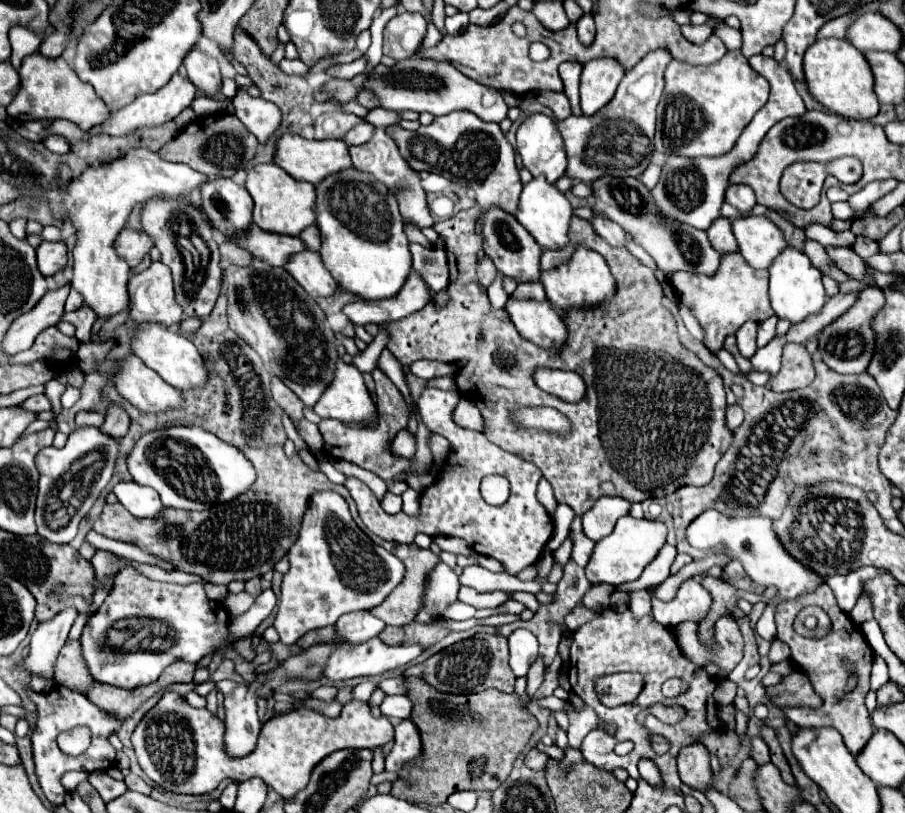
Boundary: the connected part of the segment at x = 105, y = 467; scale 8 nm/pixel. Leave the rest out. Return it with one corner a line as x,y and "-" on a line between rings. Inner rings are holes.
78,427
74,433
70,433
64,449
46,447
36,455
36,467
40,473
38,503
36,503
38,535
42,535
52,543
70,543
76,537
78,523
82,521
82,517
88,515
98,495
112,479
116,453
118,453
118,439
102,435
100,429
94,427
-
92,451
100,453
100,459
84,459
-
68,511
72,511
72,523
64,525
62,517
68,515

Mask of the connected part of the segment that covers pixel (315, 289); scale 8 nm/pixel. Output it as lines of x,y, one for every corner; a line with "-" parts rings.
300,251
288,259
284,269
288,273
292,273
292,277
310,295
316,293
318,297
328,297
328,295
334,295
338,291
338,283
328,273
328,269
324,269
324,265
320,261
320,253

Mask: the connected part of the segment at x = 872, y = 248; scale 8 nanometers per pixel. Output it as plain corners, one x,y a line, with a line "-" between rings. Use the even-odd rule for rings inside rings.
856,237
856,243
854,243
854,249
860,257
868,257
868,255
874,255
880,251
880,245
872,239
864,239
864,237

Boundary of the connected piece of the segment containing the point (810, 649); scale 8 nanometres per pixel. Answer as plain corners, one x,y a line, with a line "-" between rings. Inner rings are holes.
826,583
820,585
820,589
816,589
816,593
804,593
804,597
798,597
794,601
780,601
774,611
774,621
776,621
776,629
778,629
776,639
780,639
782,643
786,643
790,647
790,661
794,665
798,665
798,669
804,675
808,675
810,683
814,685
814,691
820,693
820,697
824,697
824,705
818,709
782,707
784,715
798,727
836,727
840,731
840,735
844,737
848,751
852,755
858,755
874,733
872,719
870,719
870,713
864,703
864,697
870,691
870,669
872,669
874,651
866,643
864,635
860,633
860,629
856,631
856,625
852,623
852,619
844,611
840,611
840,607
836,605
836,597
-
806,605
818,605
828,613
828,617
832,621
832,629
828,635
824,635
820,639
812,639
812,637
808,639
794,631
794,627
792,627
794,619
800,613
800,609
-
846,661
850,661
858,673
858,687
852,693
844,691
846,681
848,681

